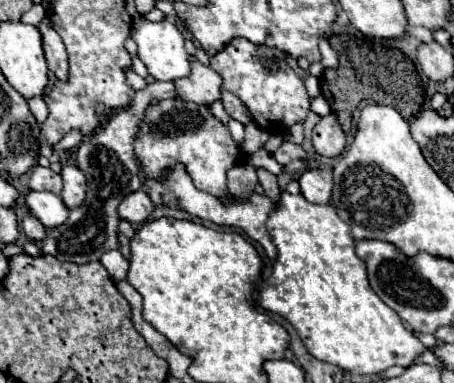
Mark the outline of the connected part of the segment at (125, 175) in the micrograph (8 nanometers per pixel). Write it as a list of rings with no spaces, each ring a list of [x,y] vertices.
[[[168,81],[150,83],[146,89],[136,93],[136,97],[128,109],[116,111],[98,133],[86,137],[84,143],[80,143],[80,151],[76,155],[78,167],[86,171],[88,183],[92,183],[92,189],[88,189],[88,197],[86,197],[84,205],[70,211],[70,217],[66,223],[48,231],[48,235],[40,243],[42,253],[54,255],[60,261],[88,263],[88,261],[100,261],[100,257],[106,251],[120,247],[120,243],[118,243],[120,199],[124,199],[124,195],[130,195],[132,191],[138,191],[142,187],[140,167],[138,167],[138,163],[134,159],[134,151],[132,151],[134,135],[138,131],[140,119],[144,115],[144,109],[148,107],[150,99],[160,101],[160,99],[168,99],[168,97],[176,97],[174,83],[168,83]]]

